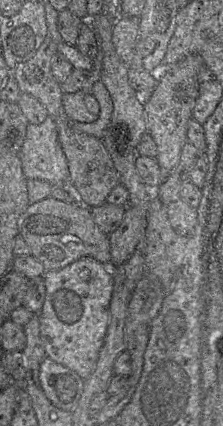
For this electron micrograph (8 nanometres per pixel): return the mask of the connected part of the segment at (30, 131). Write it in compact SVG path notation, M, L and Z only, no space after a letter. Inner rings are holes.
M50 117L41 124L28 125L19 157L27 179L45 180L54 187L64 187L69 182L67 160Z

